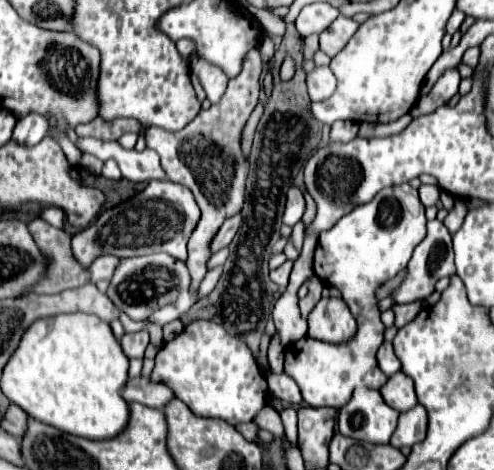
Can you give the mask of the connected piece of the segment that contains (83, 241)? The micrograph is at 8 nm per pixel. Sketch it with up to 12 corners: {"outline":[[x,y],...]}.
{"outline":[[151,181],[75,233],[99,255],[185,261],[199,207],[187,187]]}

